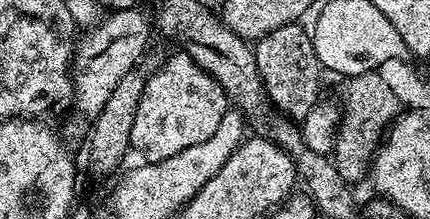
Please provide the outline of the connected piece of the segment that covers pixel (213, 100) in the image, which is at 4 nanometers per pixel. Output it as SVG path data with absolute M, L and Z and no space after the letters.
M178 54L169 56L156 69L155 75L146 76L140 107L133 121L131 146L135 151L147 151L146 158L152 163L173 157L173 153L181 153L181 149L189 149L189 145L209 141L209 137L217 133L221 117L229 110L227 94L219 82L200 69L187 54Z

